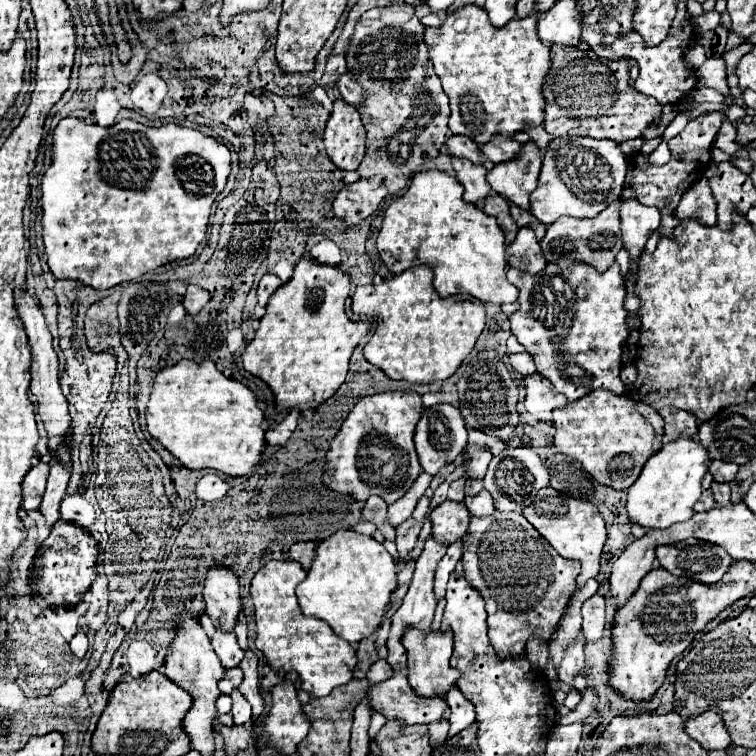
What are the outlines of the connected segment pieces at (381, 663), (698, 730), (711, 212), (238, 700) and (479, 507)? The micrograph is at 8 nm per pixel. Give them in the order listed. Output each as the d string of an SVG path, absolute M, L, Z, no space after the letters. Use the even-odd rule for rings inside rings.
M378 658L378 660L370 666L370 670L368 670L368 680L370 680L370 684L384 682L384 680L390 678L390 676L392 676L392 668L390 668L390 664L388 664L384 658Z
M704 712L696 718L686 718L684 732L698 740L706 750L724 750L730 744L730 734L724 730L724 720L716 712Z
M700 178L688 192L684 192L674 216L678 220L698 218L706 226L716 224L716 200L710 192L708 178Z
M232 690L230 694L232 698L232 716L234 716L234 724L246 724L250 718L252 718L252 708L248 706L248 700L236 690Z
M482 490L478 496L466 496L464 502L472 516L488 516L496 512L492 496L486 490Z

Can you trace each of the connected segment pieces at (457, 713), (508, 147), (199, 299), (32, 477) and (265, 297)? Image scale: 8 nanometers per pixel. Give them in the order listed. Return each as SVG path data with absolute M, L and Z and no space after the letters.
M456 686L446 694L446 702L452 710L452 714L448 718L450 720L448 736L462 732L466 726L470 726L476 720L476 710L474 710L472 702L468 702L468 698L464 698L464 694L460 694L460 690Z
M496 134L496 138L492 138L492 142L486 142L480 150L488 160L492 160L494 164L500 164L516 158L520 152L520 144L512 138L500 138L500 134Z
M188 286L182 304L184 304L186 312L194 316L194 314L198 314L198 312L204 308L204 304L206 304L208 300L210 300L208 290L204 290L204 288L200 288L200 286Z
M38 462L26 474L26 478L22 482L22 508L24 510L32 510L32 508L40 506L42 494L46 488L46 478L48 478L48 464L46 462Z
M264 274L262 280L260 280L260 284L258 284L258 304L260 304L260 306L266 306L268 300L270 300L270 296L274 294L274 290L276 290L280 284L282 284L282 282L280 282L278 276L274 276L274 274Z

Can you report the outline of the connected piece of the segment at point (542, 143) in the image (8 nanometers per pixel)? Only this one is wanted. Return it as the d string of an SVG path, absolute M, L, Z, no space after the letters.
M540 124L540 126L536 126L536 128L526 126L526 128L524 128L524 132L526 132L526 134L528 134L528 136L530 136L530 138L532 138L532 140L542 148L542 150L544 150L544 148L548 146L548 142L552 140L552 136L548 136L548 132L544 130L544 126L542 126L542 124Z

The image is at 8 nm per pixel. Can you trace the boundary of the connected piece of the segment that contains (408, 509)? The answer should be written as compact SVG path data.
M420 472L420 476L416 478L416 482L410 486L410 490L408 490L402 498L398 498L394 504L388 506L388 516L386 516L386 518L388 518L388 522L390 522L392 526L402 524L402 522L412 514L412 510L416 508L418 498L424 496L426 488L430 486L430 480L432 480L430 474Z

